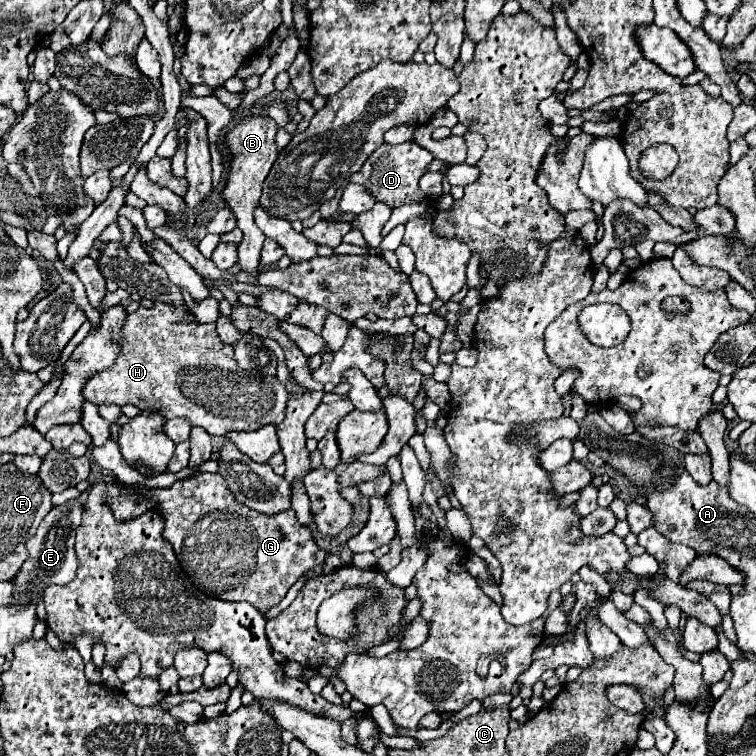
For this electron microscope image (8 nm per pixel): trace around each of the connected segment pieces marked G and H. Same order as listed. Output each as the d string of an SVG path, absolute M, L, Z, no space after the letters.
M199 472L191 478L177 480L171 488L163 488L163 490L159 488L155 490L129 488L129 490L141 490L143 494L149 494L149 498L139 504L133 498L117 498L117 502L109 502L109 506L113 506L115 518L121 518L121 520L133 518L143 508L157 506L157 510L163 510L163 518L165 518L163 534L167 542L171 542L171 546L177 550L177 558L185 574L189 574L189 578L195 582L195 586L201 592L215 598L251 602L261 614L269 612L275 604L279 604L281 598L287 594L287 590L297 582L297 578L309 572L311 568L315 568L317 564L321 564L327 556L327 552L319 550L317 544L313 542L311 530L297 522L295 512L291 508L279 514L263 514L263 512L251 510L233 498L221 474Z
M161 302L153 308L139 306L131 312L123 324L123 350L117 362L95 374L85 388L83 396L93 404L133 404L139 410L157 410L165 418L185 418L193 426L205 428L209 434L227 434L231 430L259 430L265 424L277 426L285 418L289 392L277 380L277 376L249 374L241 370L233 358L233 348L219 342L215 324L187 322L185 310L173 310Z

